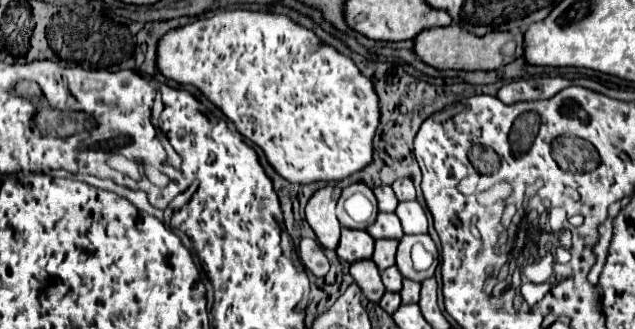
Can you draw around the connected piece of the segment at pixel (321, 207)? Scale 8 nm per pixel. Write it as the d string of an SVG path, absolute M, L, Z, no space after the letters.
M328 185L318 189L306 205L306 221L314 229L320 245L330 251L336 249L340 241L340 229L342 229L336 219L338 197L340 197L340 189Z

